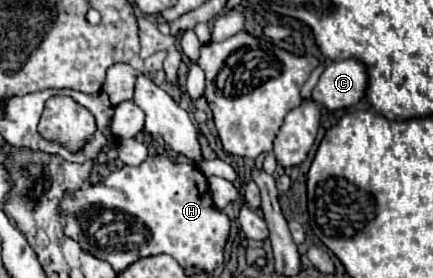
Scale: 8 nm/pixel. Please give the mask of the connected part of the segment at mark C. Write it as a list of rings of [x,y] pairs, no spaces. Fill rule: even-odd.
[[[356,60],[330,62],[312,90],[312,100],[328,110],[354,106],[364,98],[368,76]]]

